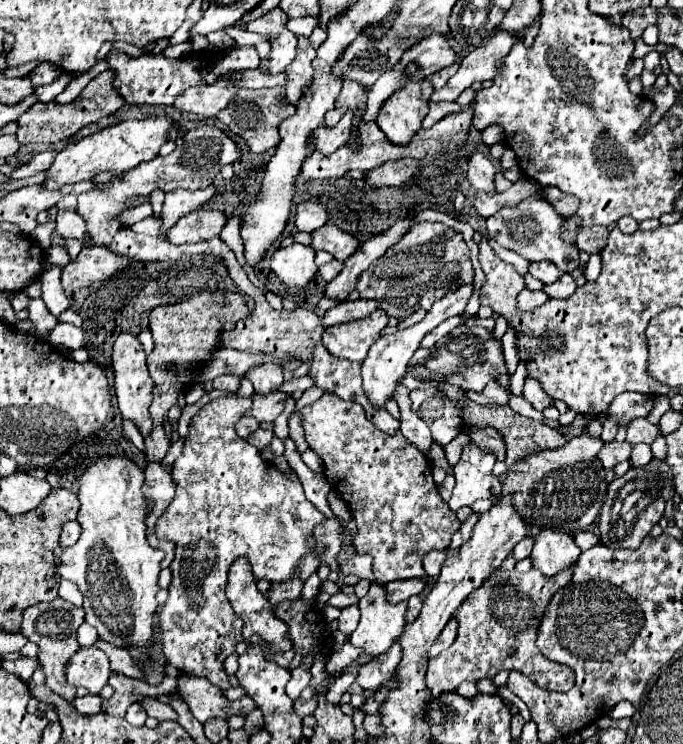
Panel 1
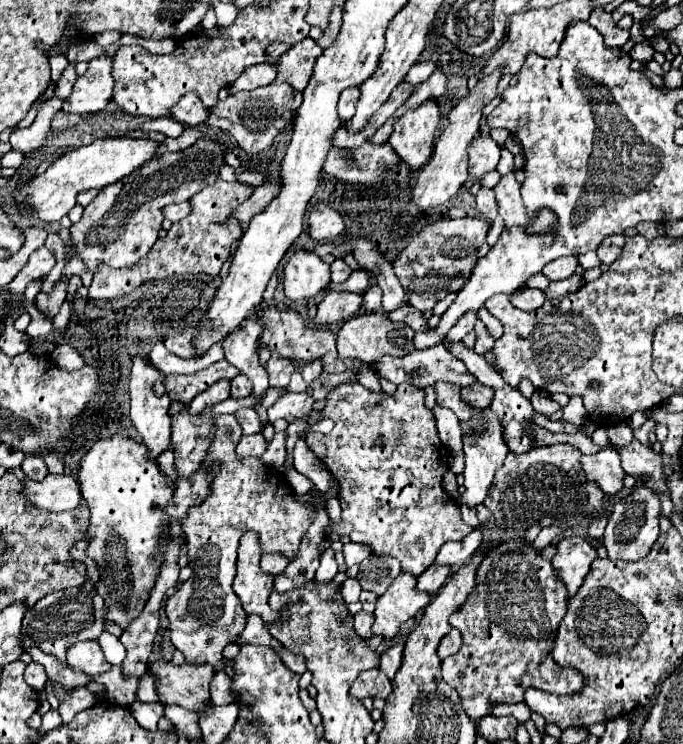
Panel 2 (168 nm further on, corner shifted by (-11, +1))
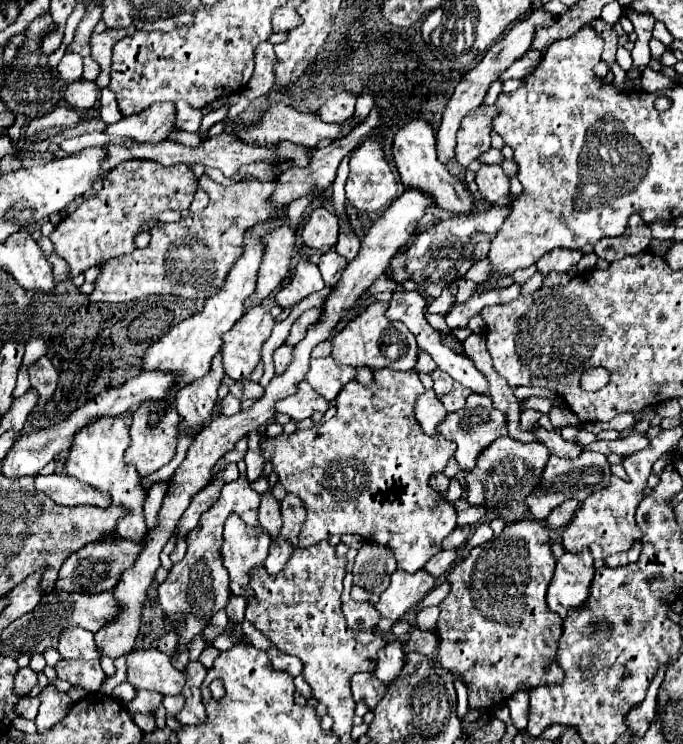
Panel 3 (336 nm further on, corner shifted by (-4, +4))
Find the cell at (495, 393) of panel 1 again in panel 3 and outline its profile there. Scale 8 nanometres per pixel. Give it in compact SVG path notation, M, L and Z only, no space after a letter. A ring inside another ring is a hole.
M454 382L452 392L446 394L446 396L440 396L440 402L444 404L444 408L446 408L448 412L456 412L456 410L462 410L462 406L466 404L466 398L468 398L470 394L472 394L472 392L470 392L468 388L464 388L464 386L460 386L458 382Z

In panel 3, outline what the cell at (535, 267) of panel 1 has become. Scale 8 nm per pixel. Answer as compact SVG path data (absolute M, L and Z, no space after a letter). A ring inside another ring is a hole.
M556 248L550 250L548 254L544 254L538 262L536 268L540 274L550 274L550 272L570 272L576 262L582 258L580 250L564 250L564 248Z

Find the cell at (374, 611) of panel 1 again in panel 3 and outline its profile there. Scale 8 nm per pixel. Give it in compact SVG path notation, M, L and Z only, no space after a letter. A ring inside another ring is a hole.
M396 570L390 578L390 586L382 592L374 608L382 618L396 622L402 614L414 608L434 588L434 584L436 580L426 570L418 570L416 574Z

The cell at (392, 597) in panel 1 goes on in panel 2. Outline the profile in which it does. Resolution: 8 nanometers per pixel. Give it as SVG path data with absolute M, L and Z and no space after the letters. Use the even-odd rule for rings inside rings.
M433 563L433 565L417 579L417 581L419 581L419 583L417 583L417 589L435 595L435 593L447 583L449 575L451 575L451 567L449 567L449 565L437 565L437 563Z

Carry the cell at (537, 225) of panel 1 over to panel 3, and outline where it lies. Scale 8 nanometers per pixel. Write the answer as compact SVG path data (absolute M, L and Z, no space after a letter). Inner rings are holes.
M482 166L476 172L476 184L480 196L492 206L508 206L510 204L510 188L508 176L502 166Z

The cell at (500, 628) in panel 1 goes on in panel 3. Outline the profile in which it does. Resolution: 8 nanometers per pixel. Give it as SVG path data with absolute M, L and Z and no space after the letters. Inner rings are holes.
M520 520L506 524L500 536L472 548L470 556L450 570L448 582L452 590L442 600L438 618L438 658L442 670L456 670L464 678L470 710L494 710L518 690L532 690L564 680L564 670L556 664L562 622L560 614L552 614L546 604L546 588L552 580L554 564L556 558L550 552L548 528L538 520Z

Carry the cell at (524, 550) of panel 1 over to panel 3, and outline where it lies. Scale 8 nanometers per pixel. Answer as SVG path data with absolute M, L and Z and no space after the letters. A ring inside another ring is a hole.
M566 500L560 506L556 506L546 518L546 528L554 532L562 532L564 526L570 522L572 514L576 512L576 506L578 506L578 500Z

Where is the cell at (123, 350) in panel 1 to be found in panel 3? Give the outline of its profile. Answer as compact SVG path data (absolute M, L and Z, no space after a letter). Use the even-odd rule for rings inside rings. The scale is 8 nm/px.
M158 400L142 402L138 406L138 410L132 414L132 426L130 426L132 444L126 450L126 462L136 466L136 470L142 476L148 476L148 474L156 472L158 468L162 468L164 464L168 464L176 454L176 426L178 426L178 414L176 414L174 406L168 404L166 410L160 412L160 402ZM152 412L158 412L158 422L156 424L150 424Z

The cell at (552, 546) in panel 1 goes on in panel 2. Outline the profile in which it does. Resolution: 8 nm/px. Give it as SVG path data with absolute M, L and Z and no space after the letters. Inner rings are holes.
M567 537L557 545L553 567L563 585L567 587L567 599L575 597L595 559L597 559L595 547L583 537Z

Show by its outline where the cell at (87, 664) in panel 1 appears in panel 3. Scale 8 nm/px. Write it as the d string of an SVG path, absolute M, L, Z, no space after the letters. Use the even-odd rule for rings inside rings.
M68 628L60 634L58 652L64 660L100 660L94 634L84 628Z

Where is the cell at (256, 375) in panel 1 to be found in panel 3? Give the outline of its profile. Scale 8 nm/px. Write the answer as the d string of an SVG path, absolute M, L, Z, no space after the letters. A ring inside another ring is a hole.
M282 344L282 346L274 352L274 366L276 366L276 374L282 374L290 362L292 362L292 346Z

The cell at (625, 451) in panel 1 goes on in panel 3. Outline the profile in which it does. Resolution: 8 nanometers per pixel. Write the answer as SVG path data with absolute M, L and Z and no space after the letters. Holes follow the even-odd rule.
M586 450L586 452L580 454L580 458L574 458L574 460L564 460L564 458L558 458L558 456L550 456L550 460L544 468L544 474L542 474L540 488L526 498L526 506L530 508L530 514L536 520L542 522L556 504L560 504L564 500L570 500L570 498L576 498L576 500L582 502L584 498L588 498L588 494L608 486L610 476L612 476L610 464L608 464L606 456L600 454L600 452Z

